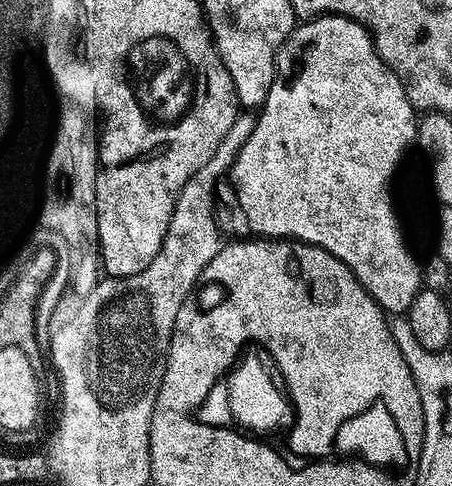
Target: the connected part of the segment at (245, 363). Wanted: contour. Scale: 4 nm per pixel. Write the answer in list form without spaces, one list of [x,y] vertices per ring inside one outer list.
[[[256,344],[250,345],[233,363],[224,382],[227,386],[227,396],[230,398],[232,421],[238,427],[249,432],[261,432],[257,430],[281,432],[281,429],[284,431],[290,425],[294,417],[293,403],[285,391],[285,381],[271,352]]]

